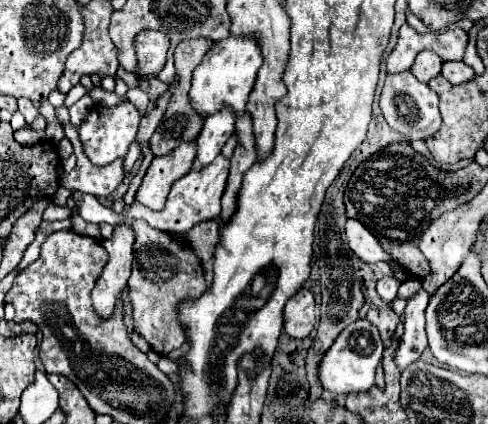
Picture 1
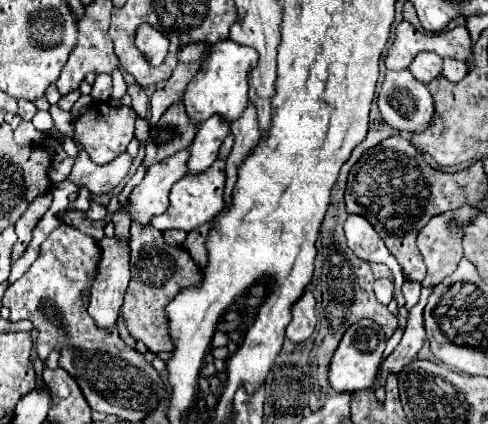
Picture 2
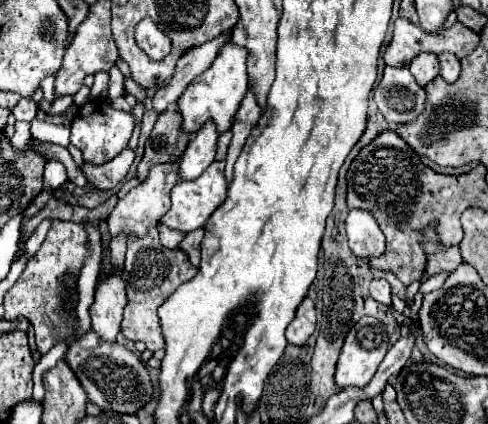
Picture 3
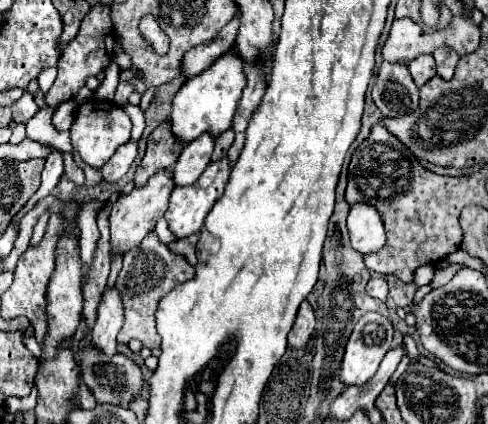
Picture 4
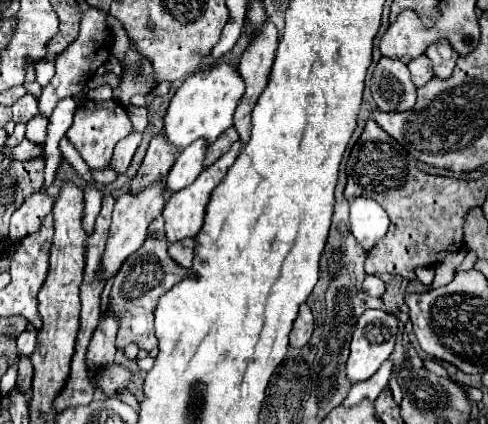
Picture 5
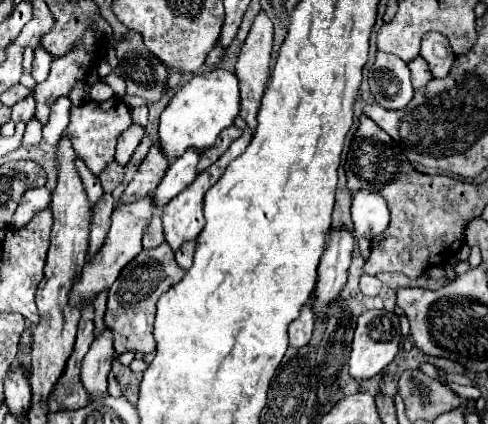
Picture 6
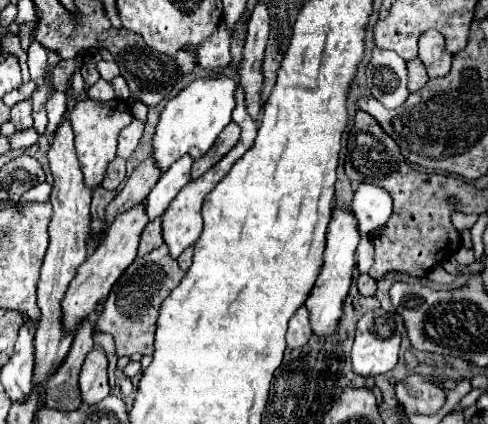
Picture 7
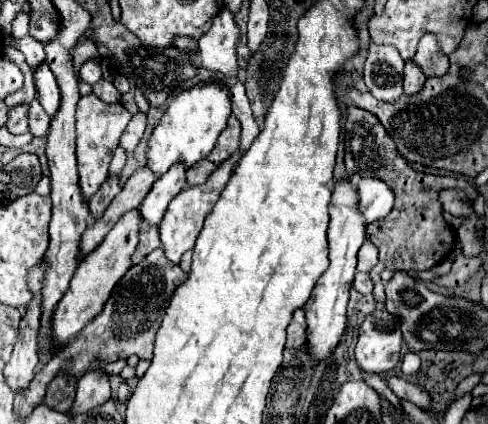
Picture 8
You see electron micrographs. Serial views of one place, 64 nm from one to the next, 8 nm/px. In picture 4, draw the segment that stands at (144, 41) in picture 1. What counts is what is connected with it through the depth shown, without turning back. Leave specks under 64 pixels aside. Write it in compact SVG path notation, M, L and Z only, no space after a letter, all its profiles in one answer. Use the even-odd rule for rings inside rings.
M144 16L144 20L140 22L140 34L144 36L144 40L148 42L148 46L156 52L156 54L166 54L168 52L168 38L164 36L164 32L160 30L160 26L156 24L156 20L152 16Z

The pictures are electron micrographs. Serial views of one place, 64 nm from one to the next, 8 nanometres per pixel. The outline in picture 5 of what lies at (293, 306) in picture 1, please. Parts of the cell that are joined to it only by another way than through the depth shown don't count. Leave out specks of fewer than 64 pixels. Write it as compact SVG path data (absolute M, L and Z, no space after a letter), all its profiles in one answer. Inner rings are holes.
M302 304L298 318L294 320L294 328L290 332L290 346L294 346L294 348L306 346L310 336L312 336L312 330L314 330L314 318L312 318L310 306Z

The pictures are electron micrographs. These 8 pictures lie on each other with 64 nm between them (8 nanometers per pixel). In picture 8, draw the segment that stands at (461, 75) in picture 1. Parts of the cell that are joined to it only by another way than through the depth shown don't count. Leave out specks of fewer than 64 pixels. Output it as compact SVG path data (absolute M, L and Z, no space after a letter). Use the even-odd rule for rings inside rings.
M424 34L418 42L418 52L414 56L416 64L420 64L422 72L430 78L430 76L444 76L450 68L448 56L444 52L440 52L438 40L434 34Z

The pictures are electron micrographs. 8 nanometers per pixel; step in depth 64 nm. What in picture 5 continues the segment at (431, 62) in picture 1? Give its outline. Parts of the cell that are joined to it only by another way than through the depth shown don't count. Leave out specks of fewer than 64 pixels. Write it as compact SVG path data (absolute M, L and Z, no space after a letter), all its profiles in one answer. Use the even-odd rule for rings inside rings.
M418 56L408 64L410 72L412 72L412 82L416 84L416 88L424 86L430 78L434 78L432 72L432 60L428 60L428 56Z

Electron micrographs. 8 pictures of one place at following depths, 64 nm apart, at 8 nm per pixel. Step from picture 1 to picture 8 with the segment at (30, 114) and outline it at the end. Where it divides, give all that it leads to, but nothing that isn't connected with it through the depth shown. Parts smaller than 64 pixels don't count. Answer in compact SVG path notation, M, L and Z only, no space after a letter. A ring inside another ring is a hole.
M18 104L18 106L10 108L6 128L12 134L24 134L24 132L28 132L28 104L26 106Z

